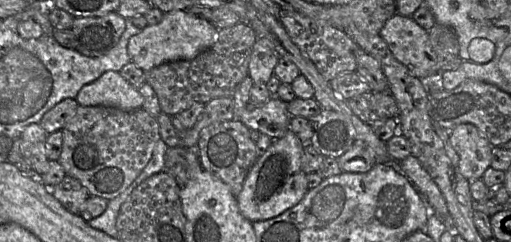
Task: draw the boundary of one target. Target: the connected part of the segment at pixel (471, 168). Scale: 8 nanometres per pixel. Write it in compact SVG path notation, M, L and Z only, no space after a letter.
M459 124L449 131L450 143L458 155L459 170L469 181L481 179L490 168L494 146L472 124Z

